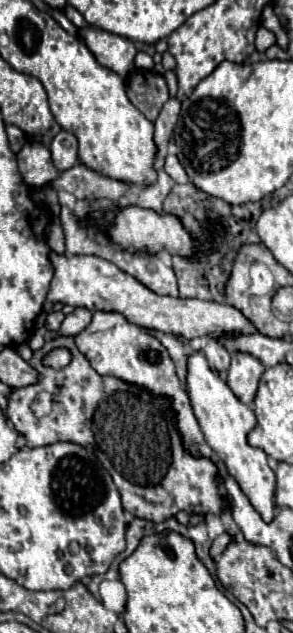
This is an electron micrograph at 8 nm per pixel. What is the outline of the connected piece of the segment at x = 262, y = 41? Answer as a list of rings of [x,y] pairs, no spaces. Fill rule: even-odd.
[[[260,26],[258,32],[256,32],[256,50],[258,50],[258,52],[264,52],[264,50],[270,48],[274,42],[276,42],[276,36],[274,36],[270,30],[266,30],[264,26]]]

